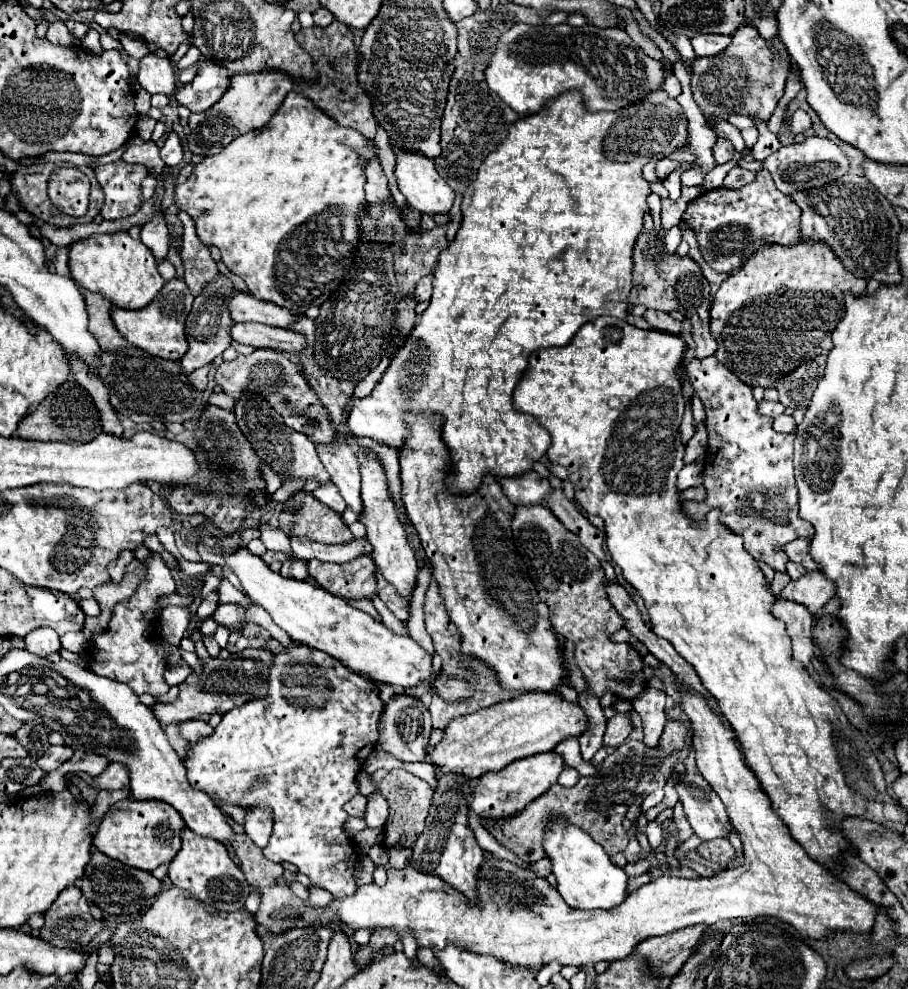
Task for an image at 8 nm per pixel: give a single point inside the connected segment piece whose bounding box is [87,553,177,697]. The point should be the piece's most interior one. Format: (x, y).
(123, 653)

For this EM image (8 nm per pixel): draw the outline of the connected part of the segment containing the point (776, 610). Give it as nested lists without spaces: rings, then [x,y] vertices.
[[[777,599],[771,613],[785,621],[791,637],[793,659],[801,659],[801,665],[811,665],[813,657],[813,615],[795,601]]]

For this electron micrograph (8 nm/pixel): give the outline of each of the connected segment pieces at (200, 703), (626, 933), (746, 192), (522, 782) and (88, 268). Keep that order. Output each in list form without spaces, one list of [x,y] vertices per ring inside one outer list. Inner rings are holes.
[[[245,649],[237,659],[219,659],[211,665],[205,665],[205,673],[201,677],[187,677],[179,683],[179,699],[175,703],[155,703],[151,709],[161,721],[161,725],[183,723],[189,719],[199,719],[201,715],[211,713],[227,713],[233,707],[245,705],[247,701],[259,699],[267,695],[267,673],[273,663],[273,653],[267,649]]]
[[[687,691],[681,701],[683,711],[687,713],[691,727],[693,727],[693,747],[695,747],[695,759],[699,773],[705,777],[705,781],[715,789],[715,793],[721,797],[721,801],[727,807],[729,819],[733,827],[737,829],[743,849],[745,849],[745,861],[741,867],[731,871],[721,871],[713,877],[699,877],[699,879],[683,879],[683,877],[671,877],[663,875],[655,881],[649,881],[641,889],[627,895],[627,899],[617,905],[615,909],[593,911],[581,911],[569,907],[563,897],[559,897],[557,887],[553,887],[545,877],[537,875],[531,867],[519,867],[513,861],[497,859],[497,857],[485,857],[479,877],[477,877],[477,905],[471,905],[467,897],[463,897],[455,887],[447,885],[441,877],[423,873],[419,869],[387,869],[389,879],[381,887],[377,883],[361,885],[353,895],[343,899],[331,899],[325,907],[313,907],[307,905],[307,913],[303,919],[295,919],[295,913],[291,913],[291,925],[289,927],[315,927],[315,925],[343,925],[347,929],[389,929],[403,939],[405,933],[411,933],[419,947],[437,947],[445,949],[447,945],[455,945],[461,951],[469,951],[475,955],[491,955],[503,963],[525,967],[531,971],[539,971],[541,967],[559,961],[561,965],[595,965],[599,961],[619,961],[623,957],[629,957],[633,947],[655,935],[667,935],[673,931],[679,931],[683,927],[691,925],[713,925],[717,921],[725,919],[753,919],[753,917],[775,917],[789,925],[793,925],[801,935],[811,939],[825,939],[829,933],[869,933],[875,925],[877,917],[877,905],[871,903],[867,897],[853,891],[845,881],[831,875],[823,865],[819,865],[815,859],[811,859],[805,849],[791,837],[787,825],[779,819],[779,815],[771,809],[771,801],[767,793],[763,791],[761,783],[753,775],[753,771],[745,765],[737,745],[735,735],[731,729],[727,729],[707,707],[703,697],[697,693]]]
[[[767,169],[759,171],[757,179],[741,189],[719,187],[703,193],[689,203],[683,219],[697,233],[703,257],[719,273],[733,273],[763,245],[793,245],[801,241],[799,207],[775,189]]]
[[[543,753],[543,755],[531,755],[525,759],[519,759],[501,771],[485,773],[477,779],[475,791],[473,791],[473,803],[471,811],[481,821],[501,821],[507,817],[513,817],[515,813],[523,811],[531,801],[541,797],[551,785],[557,783],[559,773],[563,771],[563,759],[557,753]]]
[[[127,231],[111,235],[91,235],[87,239],[75,241],[69,253],[71,277],[79,287],[107,297],[115,307],[121,309],[143,309],[157,297],[165,279],[157,271],[157,261],[147,245],[133,239]]]

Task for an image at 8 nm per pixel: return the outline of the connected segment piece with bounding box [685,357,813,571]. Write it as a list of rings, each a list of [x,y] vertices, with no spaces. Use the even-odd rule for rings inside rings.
[[[715,357],[693,359],[687,365],[687,373],[689,373],[689,379],[695,387],[695,393],[699,395],[699,399],[705,405],[705,413],[707,413],[705,425],[709,431],[709,447],[707,447],[705,471],[703,471],[703,479],[705,479],[703,485],[707,489],[707,497],[699,503],[687,501],[685,511],[691,517],[701,519],[701,517],[705,517],[707,511],[721,507],[721,521],[729,529],[733,529],[735,533],[745,537],[747,553],[757,561],[765,561],[775,571],[785,571],[785,563],[789,559],[787,559],[785,551],[781,551],[777,547],[787,545],[789,541],[793,541],[797,537],[811,537],[813,535],[813,525],[803,521],[797,513],[799,511],[797,485],[795,485],[795,477],[793,477],[793,441],[795,441],[795,435],[777,433],[773,429],[773,419],[767,415],[759,415],[757,401],[753,399],[753,389],[749,385],[743,385],[743,381],[739,381],[735,375],[731,375],[729,369],[719,365],[719,361]],[[731,397],[737,397],[743,403],[737,411],[729,411],[727,399],[731,399]]]

